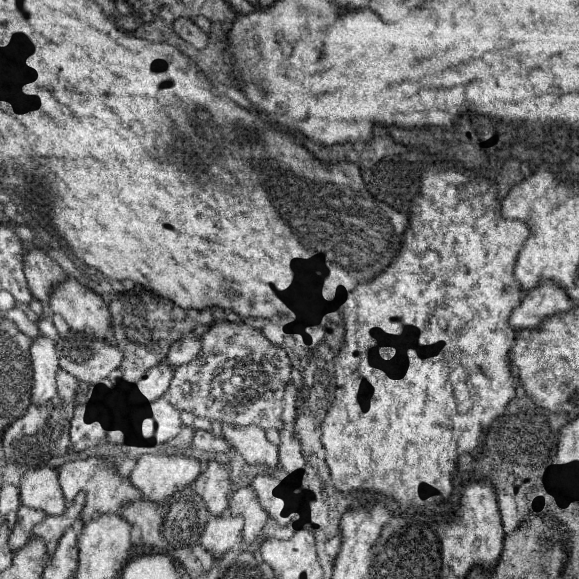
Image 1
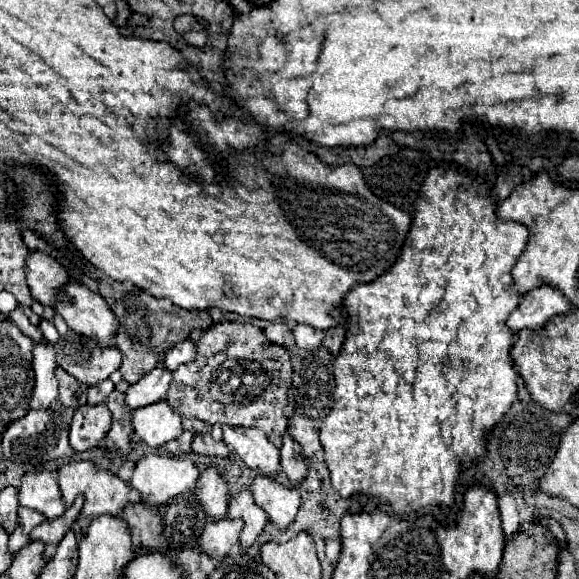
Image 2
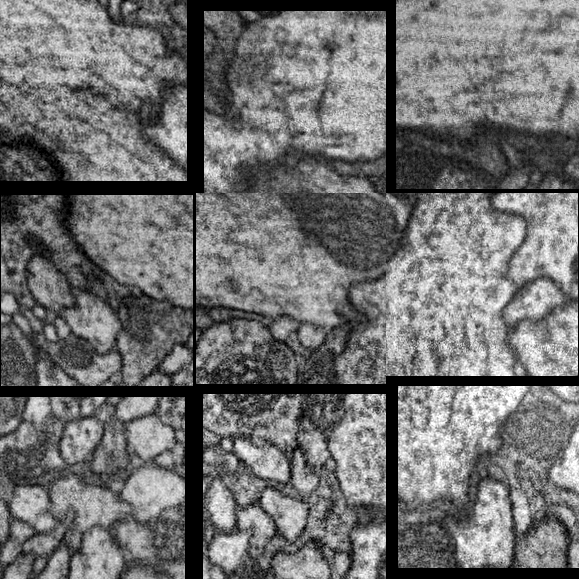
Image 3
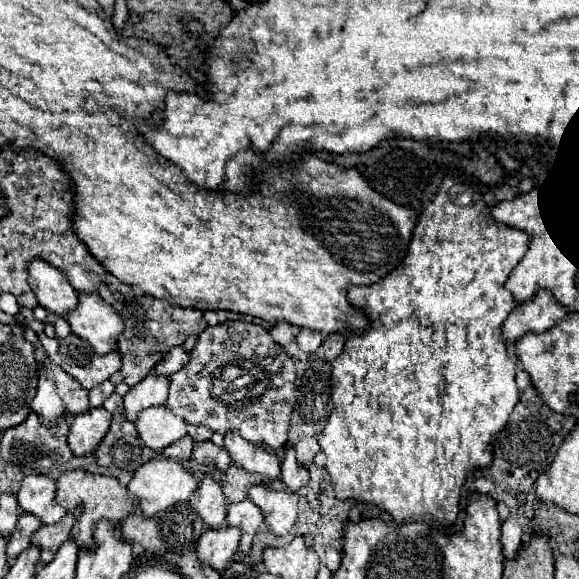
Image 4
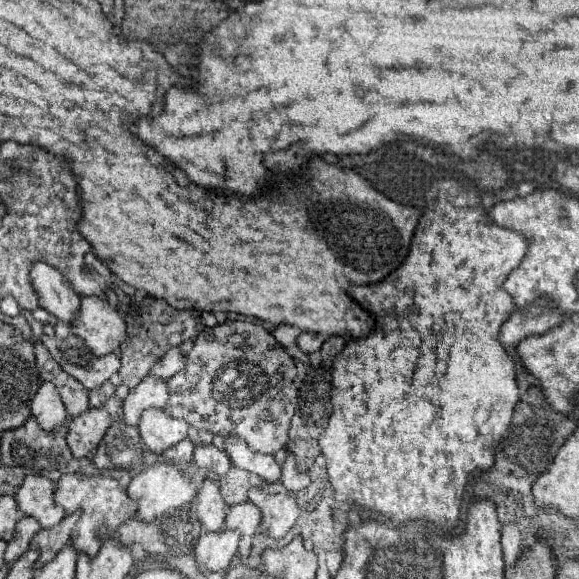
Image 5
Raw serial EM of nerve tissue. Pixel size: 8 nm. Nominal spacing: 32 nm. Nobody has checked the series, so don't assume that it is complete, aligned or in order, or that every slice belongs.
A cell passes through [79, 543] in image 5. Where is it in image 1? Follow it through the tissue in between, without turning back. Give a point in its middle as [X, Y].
[106, 492]

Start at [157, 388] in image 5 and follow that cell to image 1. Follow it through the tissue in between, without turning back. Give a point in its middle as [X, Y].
[155, 384]

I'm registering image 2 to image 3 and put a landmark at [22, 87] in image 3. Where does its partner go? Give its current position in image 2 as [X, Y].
[28, 99]

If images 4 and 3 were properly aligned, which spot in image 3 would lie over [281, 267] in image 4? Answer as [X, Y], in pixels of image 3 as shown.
[284, 264]

